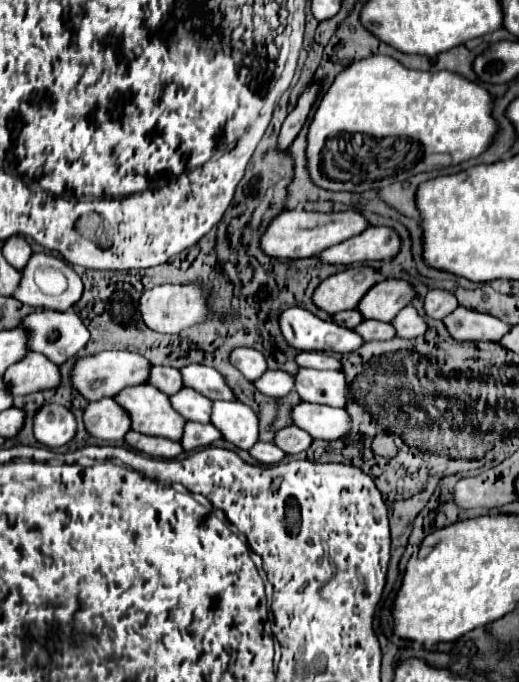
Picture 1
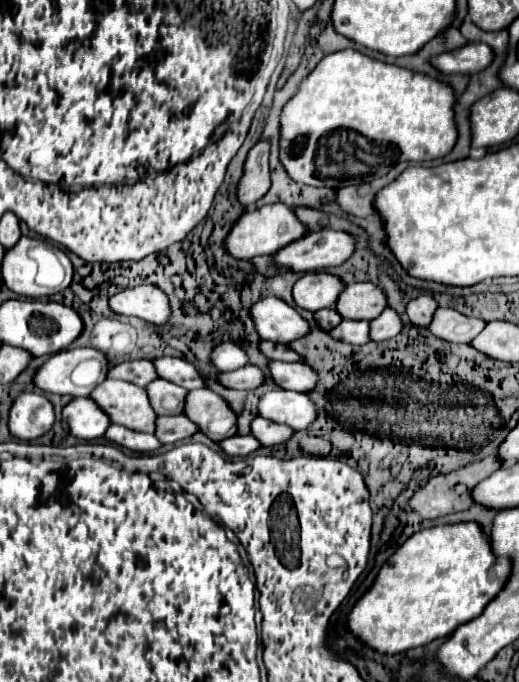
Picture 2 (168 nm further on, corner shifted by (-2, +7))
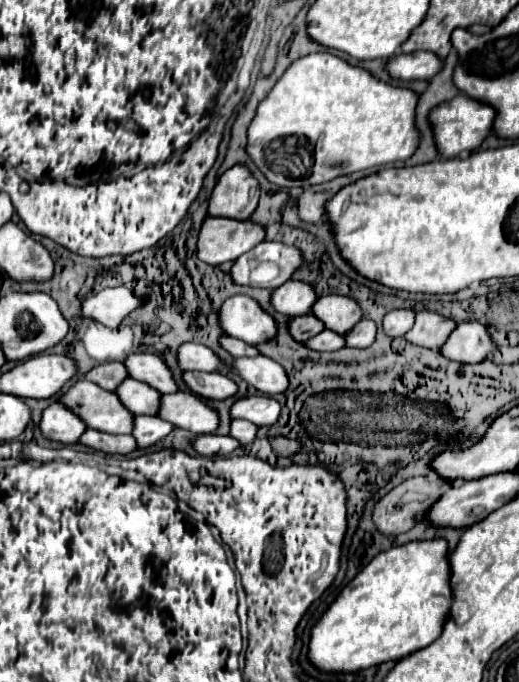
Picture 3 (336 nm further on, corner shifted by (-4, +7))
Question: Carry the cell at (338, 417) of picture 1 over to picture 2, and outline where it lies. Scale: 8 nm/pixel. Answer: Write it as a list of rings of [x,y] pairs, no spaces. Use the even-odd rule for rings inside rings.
[[[279,389],[279,391],[265,393],[261,397],[259,415],[269,421],[275,421],[275,423],[289,425],[299,431],[299,429],[307,429],[309,425],[315,423],[317,405],[313,403],[313,399],[307,393]]]

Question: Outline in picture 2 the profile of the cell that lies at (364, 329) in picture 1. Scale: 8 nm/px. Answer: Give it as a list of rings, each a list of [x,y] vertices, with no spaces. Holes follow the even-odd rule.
[[[341,321],[331,335],[335,339],[341,339],[345,343],[353,343],[353,345],[365,345],[369,343],[369,323],[365,321]]]

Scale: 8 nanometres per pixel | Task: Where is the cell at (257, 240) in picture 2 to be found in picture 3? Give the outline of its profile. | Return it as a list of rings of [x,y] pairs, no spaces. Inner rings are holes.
[[[207,217],[197,239],[197,259],[209,265],[235,261],[263,241],[265,229],[251,221]]]

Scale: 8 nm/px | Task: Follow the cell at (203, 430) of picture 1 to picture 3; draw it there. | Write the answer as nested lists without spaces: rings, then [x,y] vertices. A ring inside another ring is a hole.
[[[141,415],[135,417],[135,431],[131,435],[135,435],[135,439],[139,441],[139,449],[153,445],[155,441],[163,439],[167,433],[171,433],[173,425],[159,419],[159,417],[151,417],[151,415]]]

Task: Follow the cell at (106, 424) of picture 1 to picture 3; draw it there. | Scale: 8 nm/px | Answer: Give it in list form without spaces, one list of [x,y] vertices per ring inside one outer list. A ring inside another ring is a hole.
[[[51,403],[43,413],[39,421],[39,431],[43,437],[63,443],[63,445],[73,445],[77,443],[79,435],[85,431],[85,423],[67,407],[61,403]]]

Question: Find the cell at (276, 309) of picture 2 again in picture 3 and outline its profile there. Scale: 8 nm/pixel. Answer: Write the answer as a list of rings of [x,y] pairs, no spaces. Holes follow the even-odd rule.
[[[235,295],[223,301],[217,313],[217,321],[225,335],[241,339],[249,345],[257,345],[273,339],[277,329],[273,317],[265,313],[255,299],[245,295]]]

